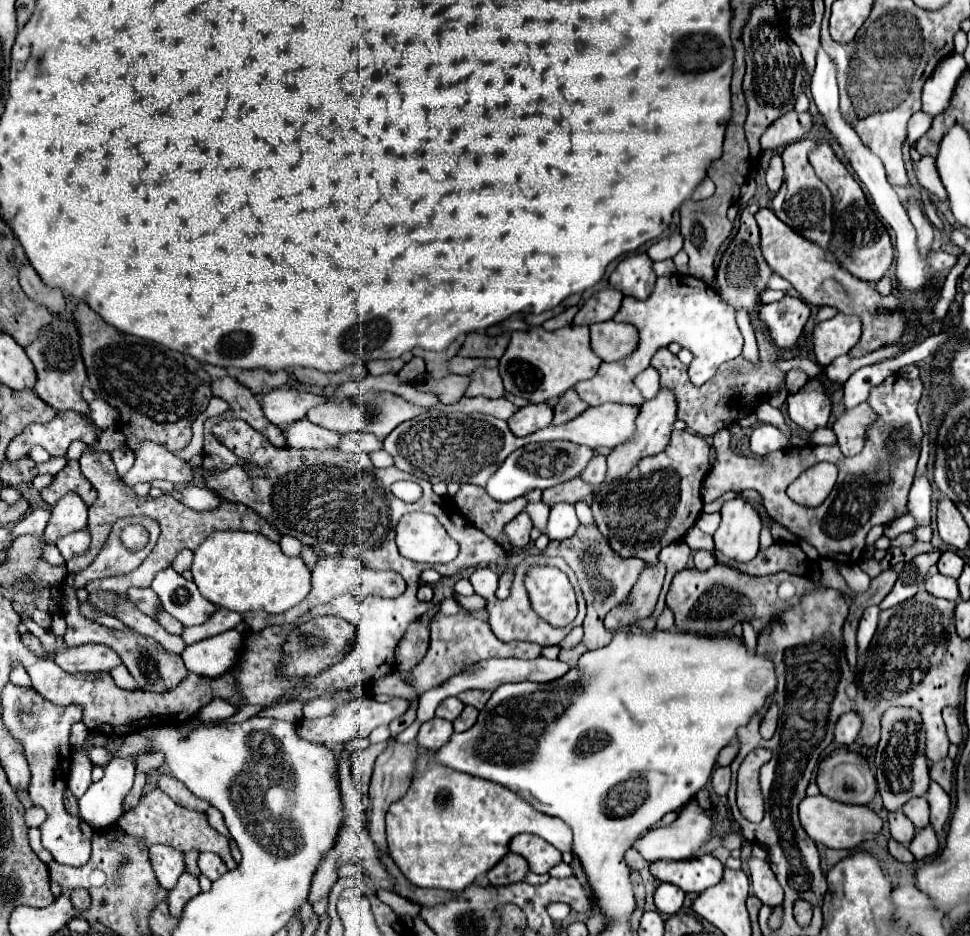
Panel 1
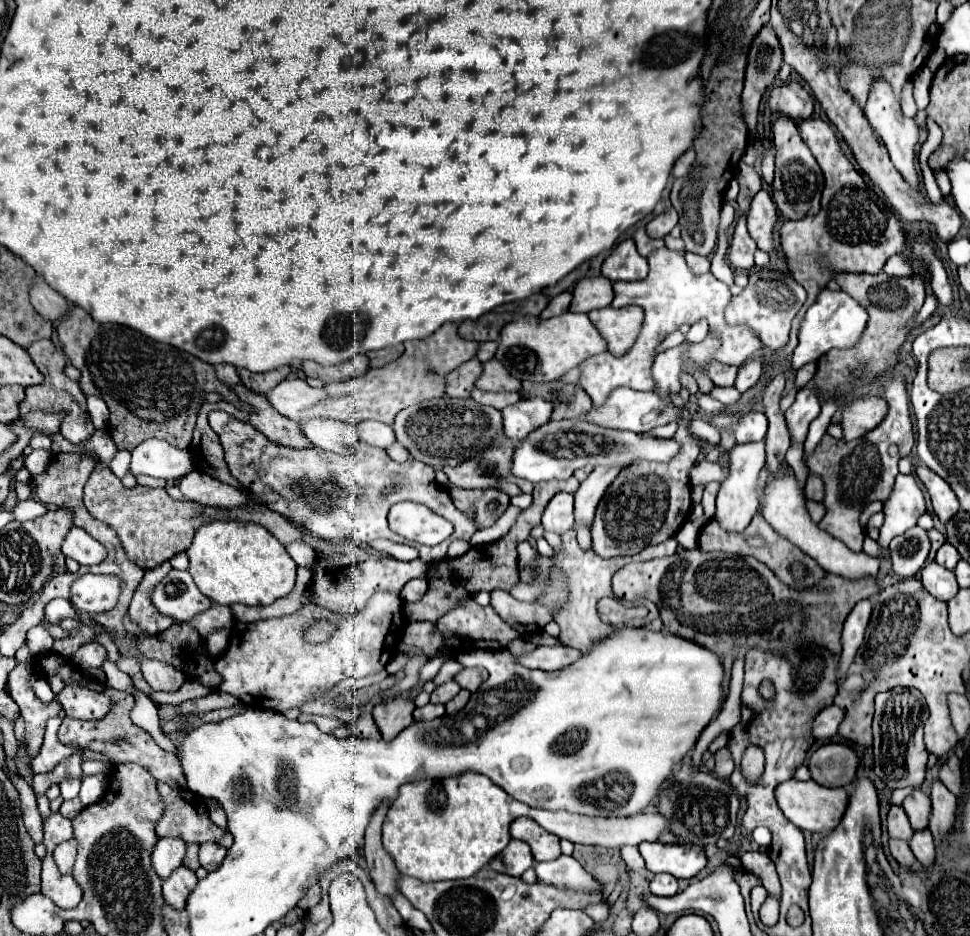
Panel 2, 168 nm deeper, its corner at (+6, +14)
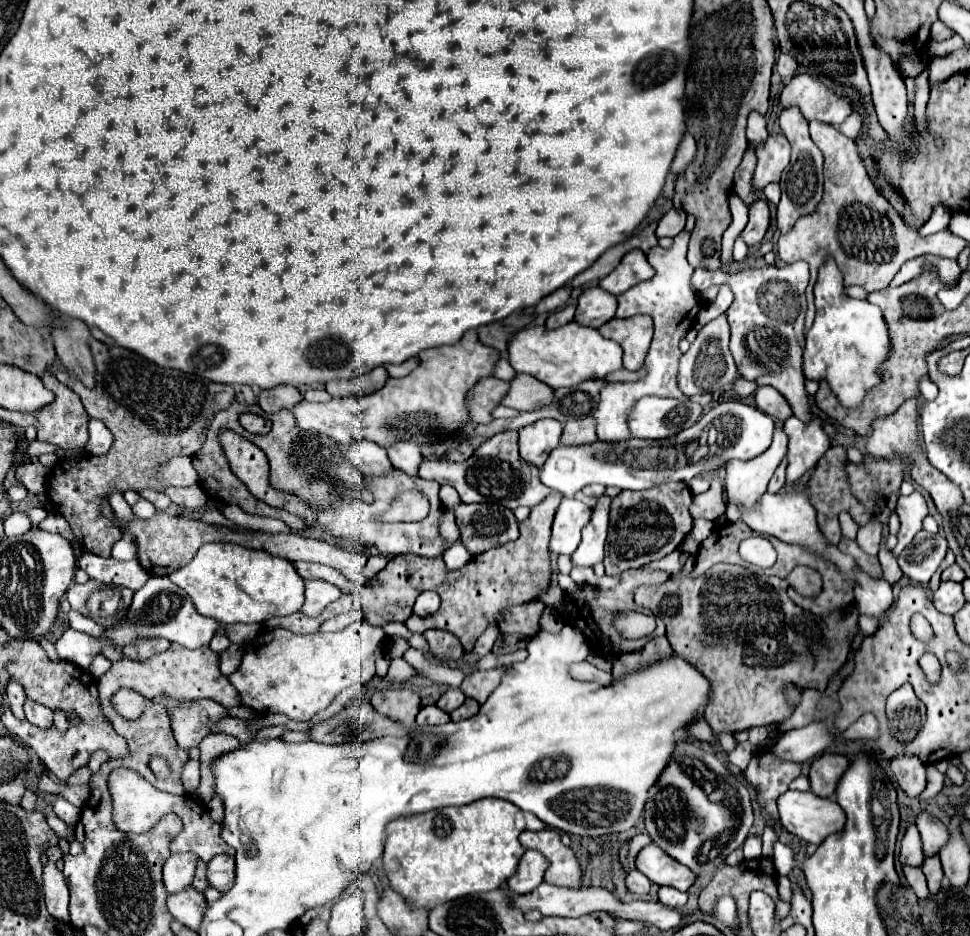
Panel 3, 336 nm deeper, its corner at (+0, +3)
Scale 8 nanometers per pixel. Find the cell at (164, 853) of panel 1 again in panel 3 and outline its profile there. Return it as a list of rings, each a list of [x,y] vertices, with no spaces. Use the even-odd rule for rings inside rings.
[[[192,852],[172,854],[164,864],[164,886],[168,894],[176,894],[192,884],[198,856]]]

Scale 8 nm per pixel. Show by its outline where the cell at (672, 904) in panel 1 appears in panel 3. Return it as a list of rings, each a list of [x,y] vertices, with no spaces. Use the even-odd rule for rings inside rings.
[[[662,886],[660,892],[658,892],[658,898],[660,898],[662,904],[666,904],[670,908],[682,908],[688,900],[688,894],[680,892],[676,888],[670,888],[670,886]]]

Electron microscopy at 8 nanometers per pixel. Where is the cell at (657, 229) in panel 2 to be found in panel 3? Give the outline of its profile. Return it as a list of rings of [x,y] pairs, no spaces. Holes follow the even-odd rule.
[[[670,210],[658,222],[656,236],[658,238],[664,238],[664,236],[674,238],[676,234],[680,234],[684,230],[684,224],[686,224],[686,212],[684,210]]]

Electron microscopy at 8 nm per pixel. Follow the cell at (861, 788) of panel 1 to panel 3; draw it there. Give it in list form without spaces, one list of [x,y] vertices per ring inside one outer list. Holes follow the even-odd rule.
[[[822,754],[820,758],[816,758],[808,774],[812,792],[822,798],[832,798],[840,778],[848,768],[850,768],[850,760],[840,754]]]

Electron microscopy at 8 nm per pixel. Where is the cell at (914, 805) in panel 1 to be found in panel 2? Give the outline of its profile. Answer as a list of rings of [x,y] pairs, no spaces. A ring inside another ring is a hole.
[[[916,789],[912,795],[908,795],[904,799],[902,807],[904,807],[914,831],[922,831],[928,827],[928,821],[930,821],[930,797],[928,795],[924,795],[920,789]]]

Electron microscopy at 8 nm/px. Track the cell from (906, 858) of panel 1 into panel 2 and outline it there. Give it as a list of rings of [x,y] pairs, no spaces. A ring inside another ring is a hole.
[[[890,839],[890,853],[892,857],[902,865],[902,867],[912,867],[916,857],[914,853],[910,851],[908,843],[906,841],[900,841],[900,839]]]

